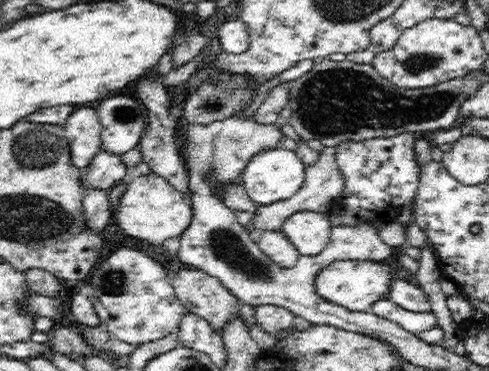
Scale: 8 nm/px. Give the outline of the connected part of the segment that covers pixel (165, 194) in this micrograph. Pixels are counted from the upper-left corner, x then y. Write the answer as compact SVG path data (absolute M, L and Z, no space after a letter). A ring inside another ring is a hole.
M151 172L133 179L115 206L115 221L127 235L162 245L165 239L179 237L191 223L191 204L167 179Z

